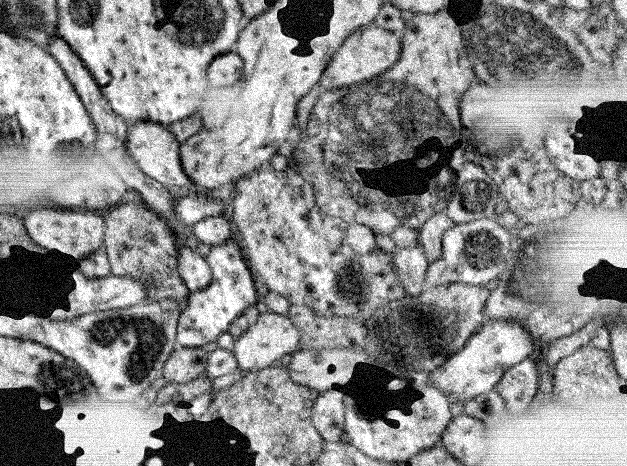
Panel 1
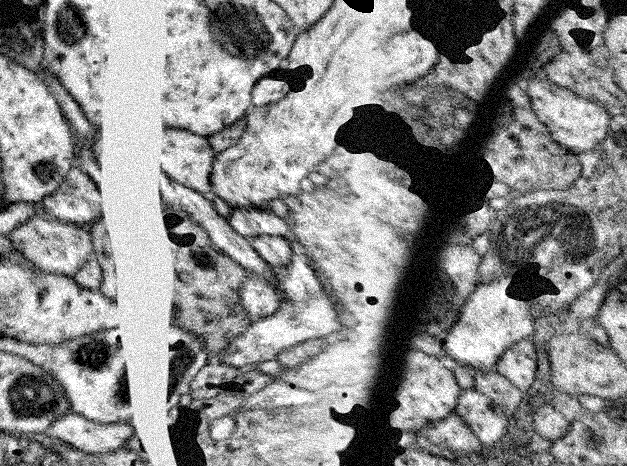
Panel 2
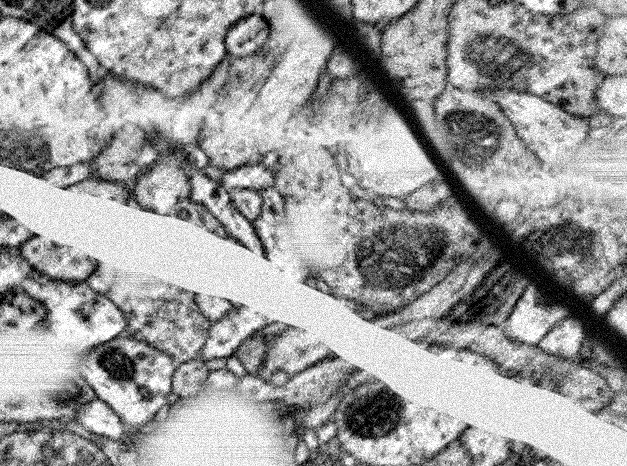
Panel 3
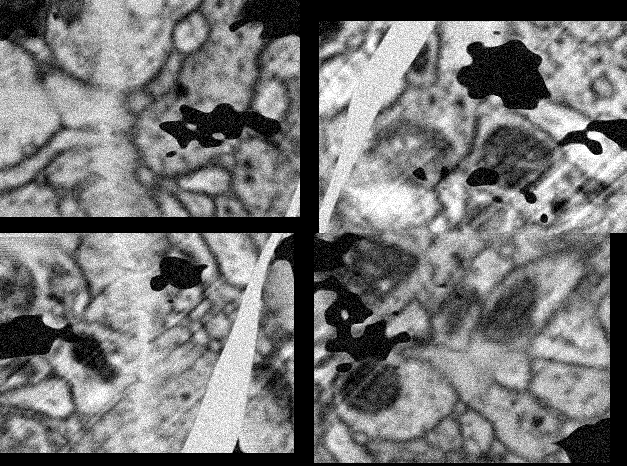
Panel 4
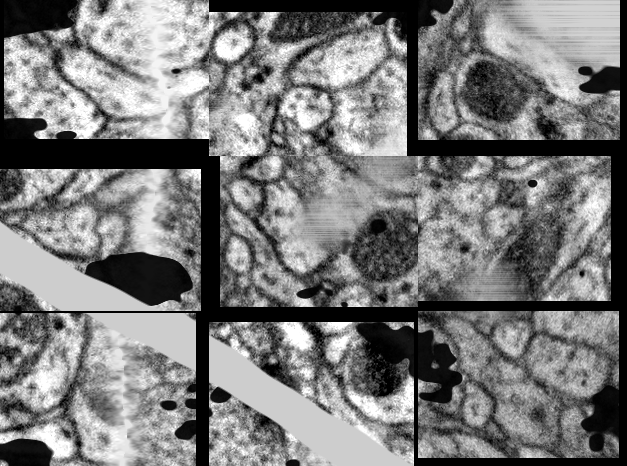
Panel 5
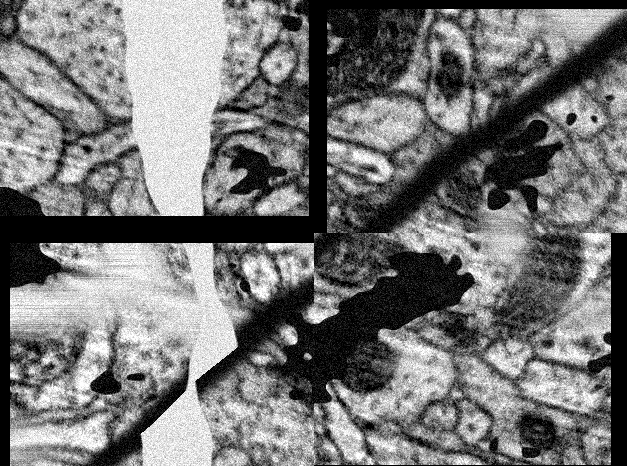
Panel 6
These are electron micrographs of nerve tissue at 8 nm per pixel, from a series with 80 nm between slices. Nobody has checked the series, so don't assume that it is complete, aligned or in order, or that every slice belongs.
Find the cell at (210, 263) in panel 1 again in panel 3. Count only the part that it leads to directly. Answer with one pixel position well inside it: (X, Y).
(285, 265)

